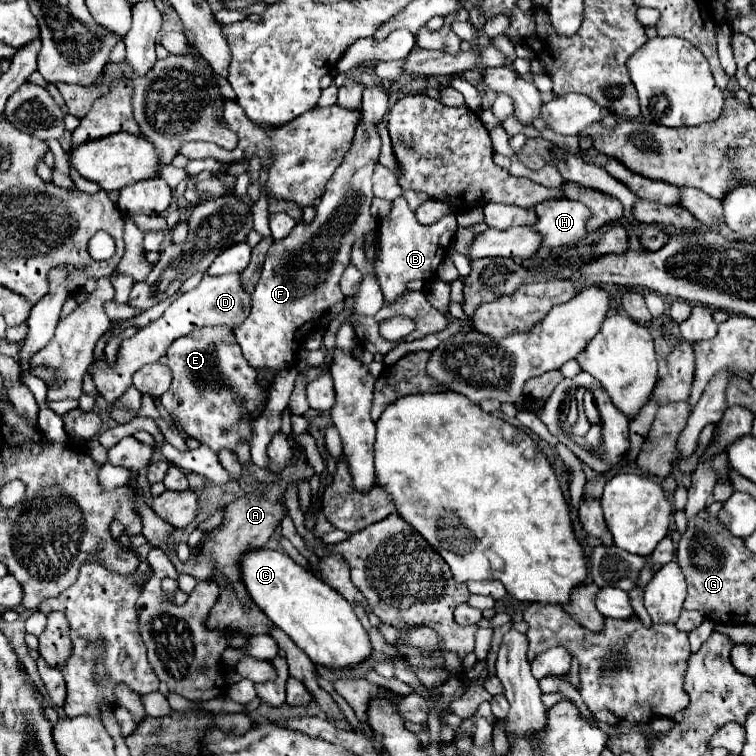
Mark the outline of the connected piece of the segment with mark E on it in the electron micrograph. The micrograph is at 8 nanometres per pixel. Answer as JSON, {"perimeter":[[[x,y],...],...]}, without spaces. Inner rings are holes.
{"perimeter":[[[229,326],[193,330],[169,346],[167,358],[173,382],[161,396],[161,404],[185,434],[215,454],[221,450],[235,452],[241,442],[251,442],[251,412],[267,408],[269,390],[259,386],[257,374],[245,362],[233,330]]]}

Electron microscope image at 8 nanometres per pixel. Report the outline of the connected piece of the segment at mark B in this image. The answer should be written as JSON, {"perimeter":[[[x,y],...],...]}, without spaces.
{"perimeter":[[[403,196],[395,198],[389,218],[379,220],[379,252],[375,268],[381,290],[385,294],[385,302],[395,302],[395,298],[401,298],[407,292],[407,282],[411,280],[431,280],[437,274],[437,266],[443,262],[445,252],[449,252],[455,232],[455,214],[447,214],[435,224],[423,226],[417,222],[415,212],[407,204],[403,204]]]}

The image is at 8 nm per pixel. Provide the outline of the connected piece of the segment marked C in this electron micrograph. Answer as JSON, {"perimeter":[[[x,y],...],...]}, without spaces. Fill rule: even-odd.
{"perimeter":[[[271,548],[249,550],[239,558],[239,574],[249,598],[259,606],[259,610],[289,634],[313,662],[345,668],[369,656],[371,642],[367,630],[355,616],[351,604],[323,580],[315,578],[311,570],[295,564],[287,554]]]}

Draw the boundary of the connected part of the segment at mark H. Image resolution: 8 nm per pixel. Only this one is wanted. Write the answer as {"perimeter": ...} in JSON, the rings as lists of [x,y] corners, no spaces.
{"perimeter":[[[555,198],[531,206],[531,212],[537,214],[537,222],[531,224],[531,228],[539,230],[539,236],[543,238],[541,246],[577,246],[587,236],[585,222],[591,212],[577,200]]]}

